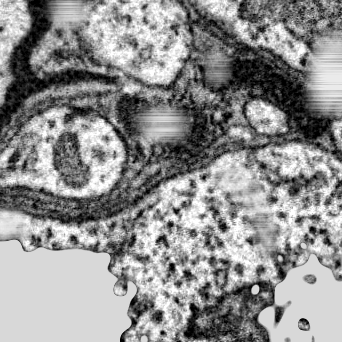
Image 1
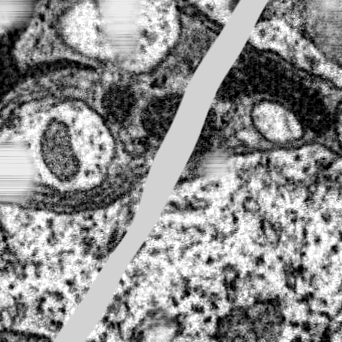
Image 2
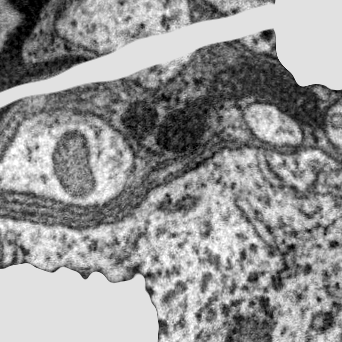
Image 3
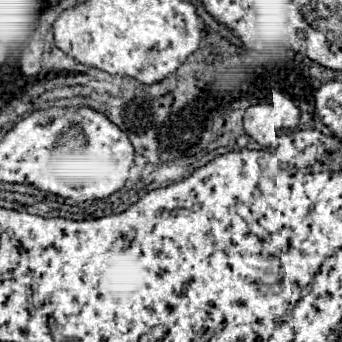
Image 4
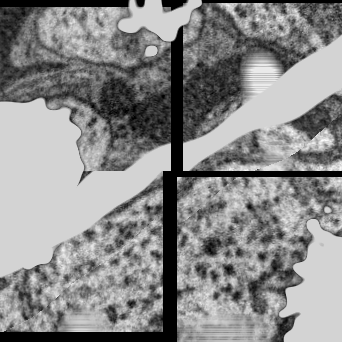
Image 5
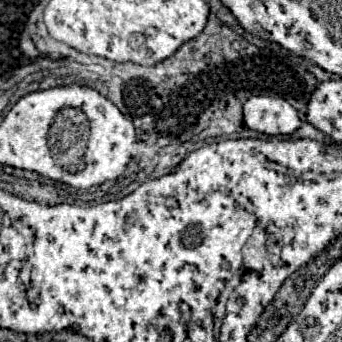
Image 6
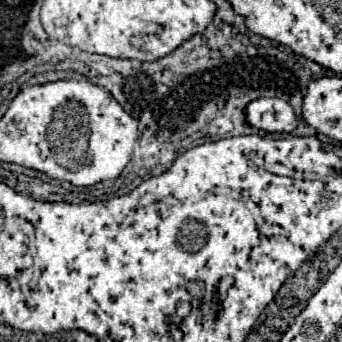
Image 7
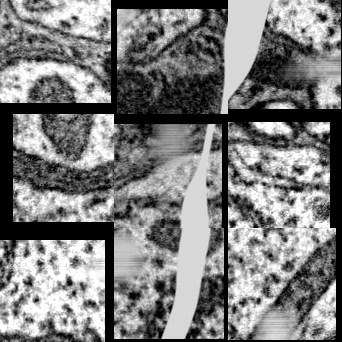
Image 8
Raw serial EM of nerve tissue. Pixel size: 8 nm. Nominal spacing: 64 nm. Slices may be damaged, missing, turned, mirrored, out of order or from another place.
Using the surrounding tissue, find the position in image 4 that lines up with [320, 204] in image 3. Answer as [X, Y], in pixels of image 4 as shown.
[313, 182]

